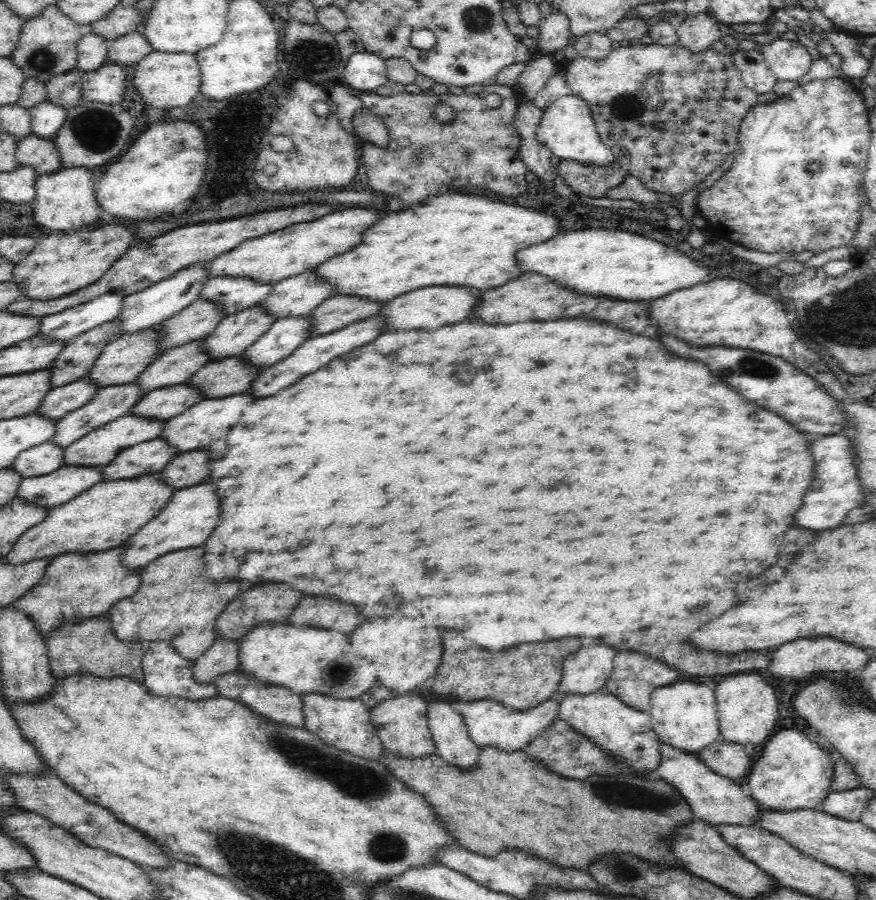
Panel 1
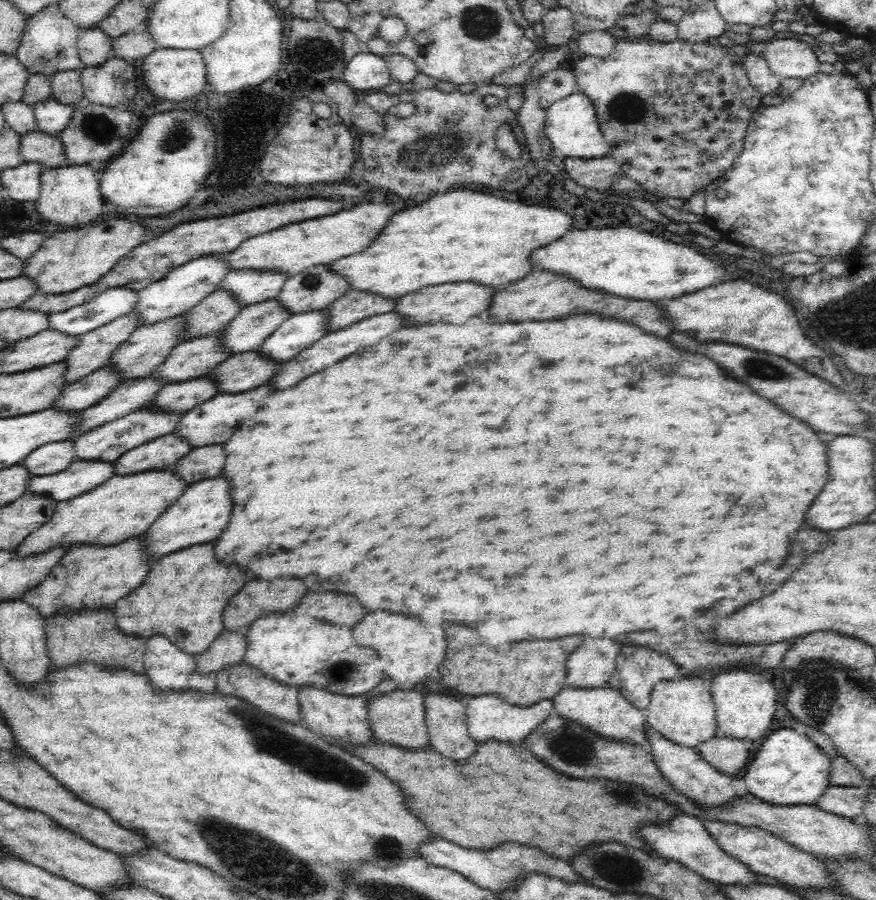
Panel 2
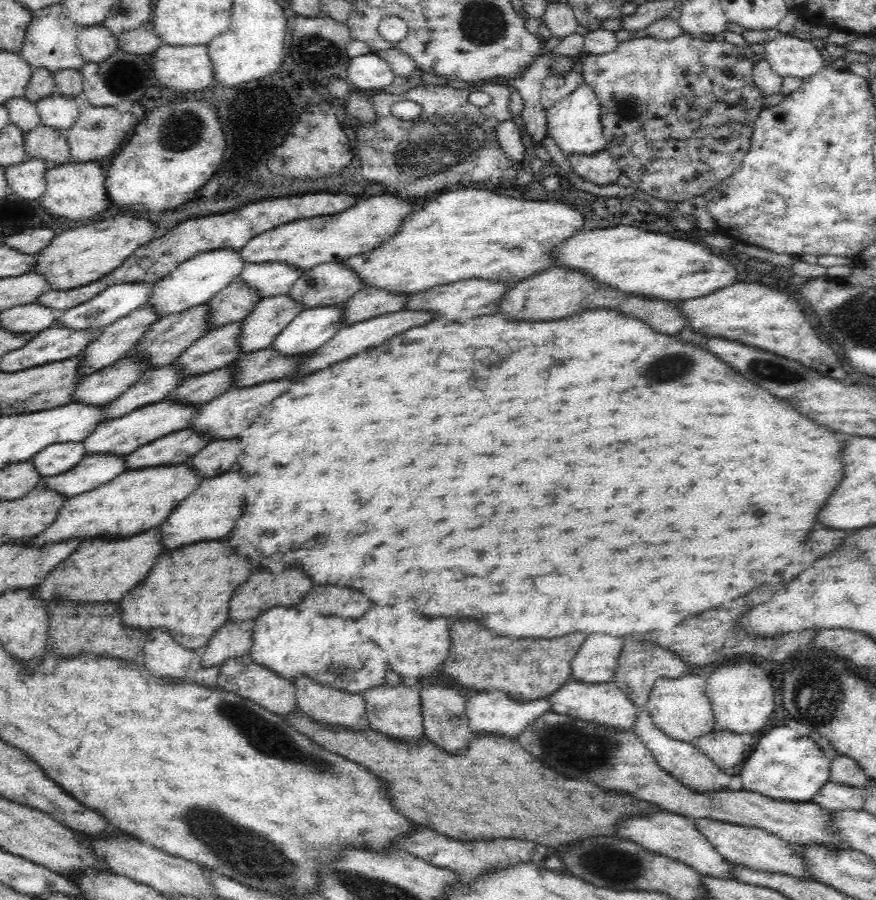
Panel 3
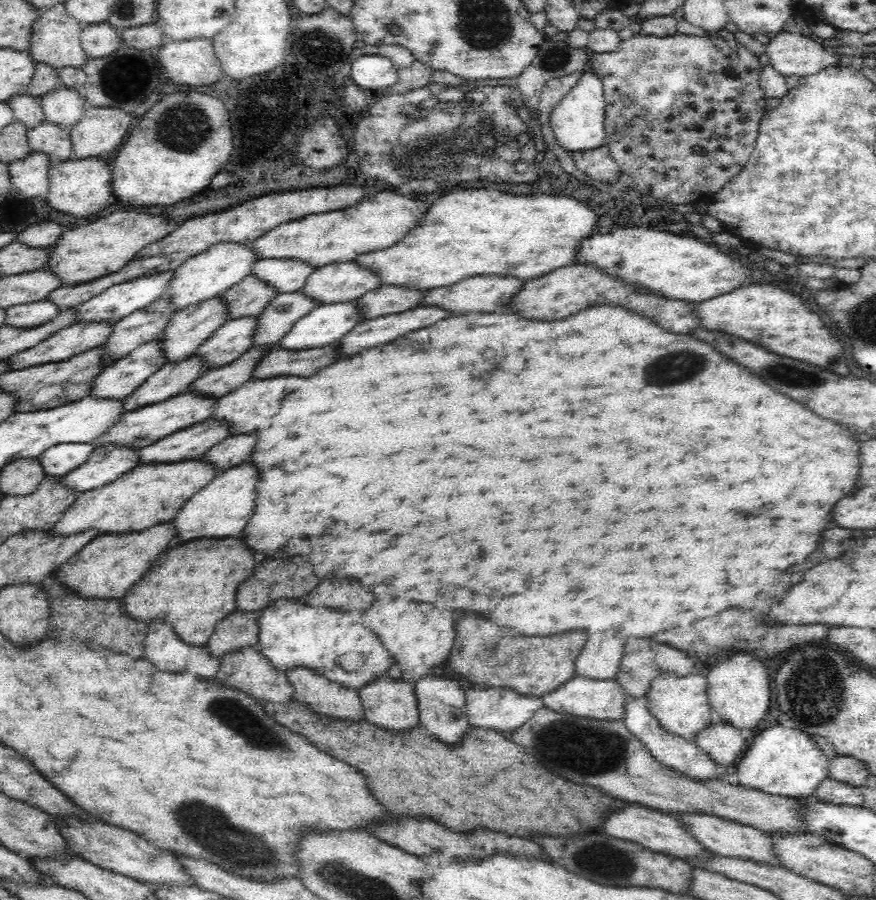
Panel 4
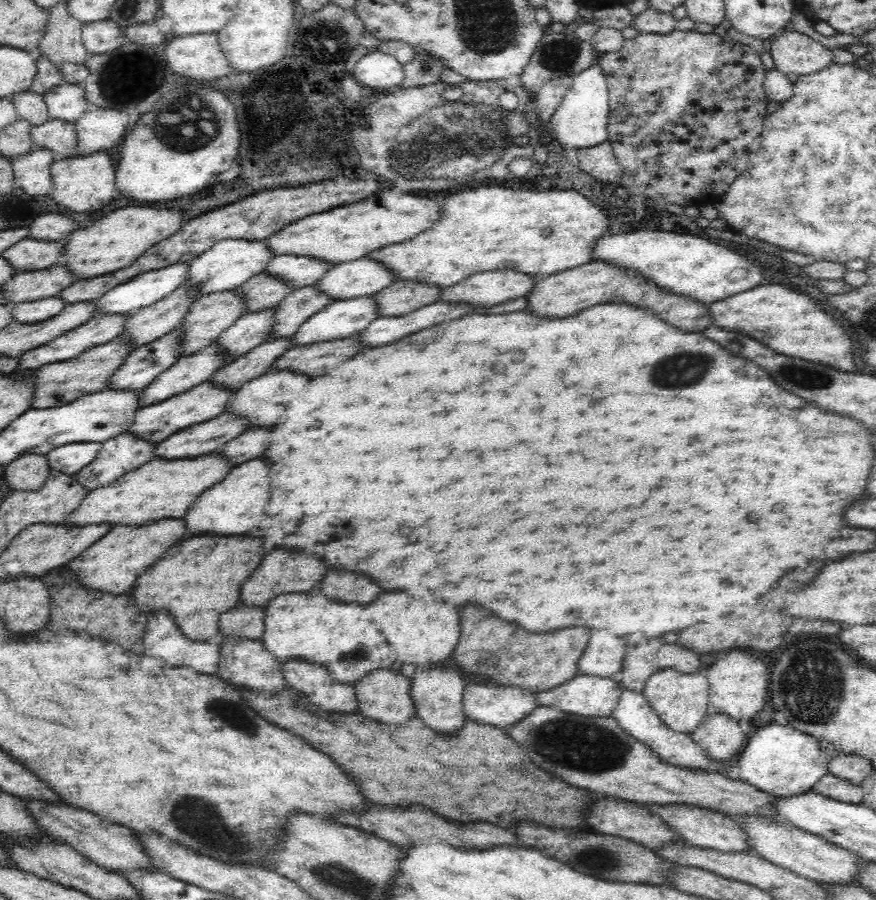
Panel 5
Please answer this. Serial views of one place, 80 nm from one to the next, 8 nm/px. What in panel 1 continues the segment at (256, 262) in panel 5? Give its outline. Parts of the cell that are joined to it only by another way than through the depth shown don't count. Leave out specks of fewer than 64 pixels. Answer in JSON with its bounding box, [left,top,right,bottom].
[116,262,214,334]

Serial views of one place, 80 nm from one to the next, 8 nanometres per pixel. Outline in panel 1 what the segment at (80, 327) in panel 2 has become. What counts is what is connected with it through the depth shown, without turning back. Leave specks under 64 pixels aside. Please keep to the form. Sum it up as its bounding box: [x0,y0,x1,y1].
[39,292,126,342]

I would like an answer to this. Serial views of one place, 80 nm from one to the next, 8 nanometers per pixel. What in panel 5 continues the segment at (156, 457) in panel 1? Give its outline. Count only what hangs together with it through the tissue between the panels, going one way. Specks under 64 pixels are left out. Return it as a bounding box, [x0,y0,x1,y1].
[155,410,248,460]

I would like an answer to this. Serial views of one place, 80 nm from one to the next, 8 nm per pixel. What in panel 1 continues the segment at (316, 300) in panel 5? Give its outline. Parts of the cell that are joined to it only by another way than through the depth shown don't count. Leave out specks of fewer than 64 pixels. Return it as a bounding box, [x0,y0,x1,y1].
[203,305,278,360]

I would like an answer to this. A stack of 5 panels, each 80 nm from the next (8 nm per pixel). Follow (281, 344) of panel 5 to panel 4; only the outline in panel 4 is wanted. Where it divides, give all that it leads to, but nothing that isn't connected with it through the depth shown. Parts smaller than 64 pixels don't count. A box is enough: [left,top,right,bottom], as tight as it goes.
[189,343,280,398]

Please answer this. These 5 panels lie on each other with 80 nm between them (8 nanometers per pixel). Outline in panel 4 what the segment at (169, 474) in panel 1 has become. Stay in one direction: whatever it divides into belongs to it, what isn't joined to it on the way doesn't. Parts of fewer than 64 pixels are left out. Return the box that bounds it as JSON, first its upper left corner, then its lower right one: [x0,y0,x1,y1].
[203,434,256,470]

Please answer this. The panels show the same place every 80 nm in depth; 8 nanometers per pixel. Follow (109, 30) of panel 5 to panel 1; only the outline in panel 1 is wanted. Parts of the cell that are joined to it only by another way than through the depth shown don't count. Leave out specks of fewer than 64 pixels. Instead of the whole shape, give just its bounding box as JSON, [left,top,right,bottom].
[77,32,109,73]

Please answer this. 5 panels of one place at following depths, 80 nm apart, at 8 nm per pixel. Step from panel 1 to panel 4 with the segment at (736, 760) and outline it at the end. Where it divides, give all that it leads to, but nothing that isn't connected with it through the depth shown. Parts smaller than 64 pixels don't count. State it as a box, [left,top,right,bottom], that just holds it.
[693,718,746,770]

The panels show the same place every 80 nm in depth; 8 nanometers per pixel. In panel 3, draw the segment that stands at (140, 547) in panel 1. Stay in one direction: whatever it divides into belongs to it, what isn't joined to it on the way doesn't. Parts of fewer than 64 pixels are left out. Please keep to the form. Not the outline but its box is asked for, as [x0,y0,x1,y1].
[160,472,244,550]

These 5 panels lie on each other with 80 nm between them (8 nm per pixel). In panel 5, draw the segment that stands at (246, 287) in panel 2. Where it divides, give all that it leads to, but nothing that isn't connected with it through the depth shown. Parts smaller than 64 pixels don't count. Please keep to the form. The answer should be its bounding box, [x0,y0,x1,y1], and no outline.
[265,254,334,289]

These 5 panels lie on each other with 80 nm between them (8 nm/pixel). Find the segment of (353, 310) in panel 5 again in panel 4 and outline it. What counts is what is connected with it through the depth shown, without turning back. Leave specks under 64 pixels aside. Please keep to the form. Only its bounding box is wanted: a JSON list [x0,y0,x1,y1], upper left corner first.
[278,301,364,350]

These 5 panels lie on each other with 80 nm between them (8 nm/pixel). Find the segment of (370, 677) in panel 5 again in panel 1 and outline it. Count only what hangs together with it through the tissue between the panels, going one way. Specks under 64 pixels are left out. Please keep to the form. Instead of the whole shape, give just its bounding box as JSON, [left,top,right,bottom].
[369,692,436,758]

